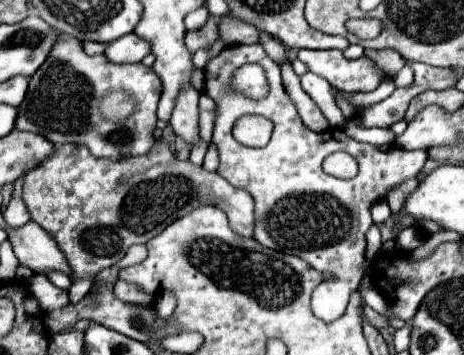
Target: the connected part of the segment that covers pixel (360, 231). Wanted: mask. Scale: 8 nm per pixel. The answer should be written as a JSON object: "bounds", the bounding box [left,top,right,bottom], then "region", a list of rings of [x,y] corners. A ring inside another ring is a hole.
{"bounds":[206,44,428,322],"region":[[[260,44],[226,46],[212,58],[206,66],[206,94],[218,100],[218,118],[214,126],[214,144],[220,154],[218,174],[232,186],[252,194],[256,202],[254,238],[266,248],[296,254],[312,268],[334,274],[334,280],[322,282],[312,292],[312,312],[324,322],[340,318],[348,306],[350,292],[358,288],[364,276],[360,266],[364,262],[366,233],[373,225],[372,205],[386,198],[392,186],[416,178],[424,168],[428,154],[420,150],[408,152],[394,144],[380,148],[362,144],[338,128],[312,132],[304,126],[292,98],[284,90],[278,64]],[[248,62],[260,64],[268,76],[268,96],[264,96],[264,100],[244,100],[244,96],[228,96],[228,92],[224,92],[224,84],[228,84],[232,72]],[[244,114],[260,114],[274,122],[272,138],[264,148],[246,148],[232,138],[232,126]],[[338,150],[350,152],[358,160],[360,172],[356,178],[340,180],[322,170],[324,158]]]}

